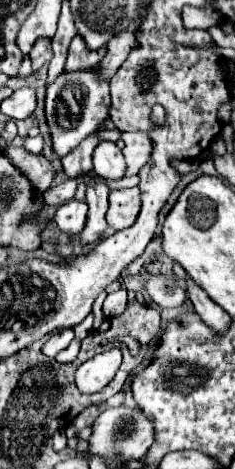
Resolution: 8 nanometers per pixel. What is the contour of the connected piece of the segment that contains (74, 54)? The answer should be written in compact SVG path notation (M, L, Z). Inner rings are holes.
M74 37L72 39L72 45L70 45L70 51L68 51L68 61L66 61L66 71L72 71L72 69L88 69L92 65L96 65L102 57L104 57L104 51L106 47L98 49L98 51L90 51L86 49L82 37Z

